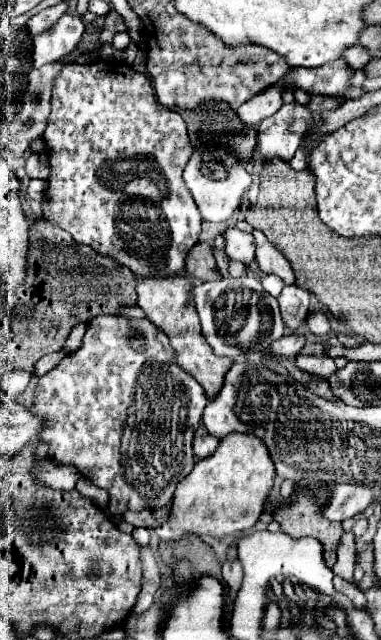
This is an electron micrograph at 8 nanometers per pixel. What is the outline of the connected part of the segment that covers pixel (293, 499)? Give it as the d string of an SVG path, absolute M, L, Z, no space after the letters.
M301 481L301 483L297 483L297 487L293 489L291 497L289 497L287 501L283 501L279 507L273 509L273 519L279 521L283 533L287 533L287 535L293 537L293 539L301 539L301 537L309 535L309 537L315 537L315 539L323 545L323 557L325 557L325 563L327 563L329 567L335 565L335 549L337 549L339 537L343 535L341 523L329 521L329 519L321 513L321 509L329 503L331 489L333 489L333 483L315 483L315 485L309 485L307 481Z

